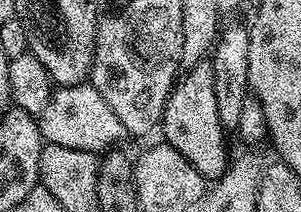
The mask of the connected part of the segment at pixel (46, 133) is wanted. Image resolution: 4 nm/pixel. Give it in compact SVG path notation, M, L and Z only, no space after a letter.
M89 82L54 87L51 100L36 121L45 144L68 146L71 150L87 150L94 154L116 149L120 145L117 143L127 136L123 122L115 118L115 110L103 102L103 94L99 94L99 90L95 90Z

